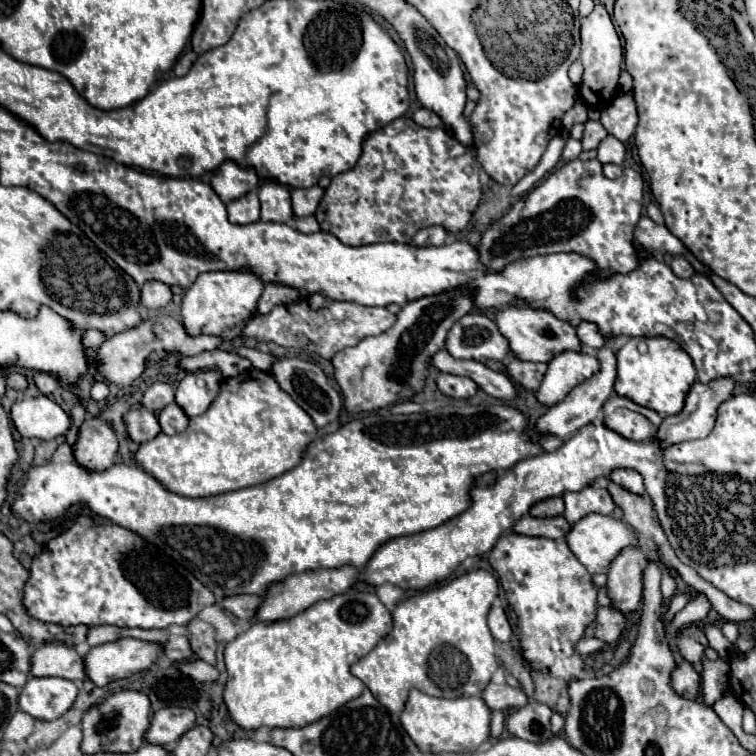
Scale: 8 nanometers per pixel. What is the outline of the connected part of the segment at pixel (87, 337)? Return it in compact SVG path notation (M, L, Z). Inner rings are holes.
M88 329L82 333L82 347L84 349L96 349L100 343L104 341L104 335L100 331L94 331L94 329Z

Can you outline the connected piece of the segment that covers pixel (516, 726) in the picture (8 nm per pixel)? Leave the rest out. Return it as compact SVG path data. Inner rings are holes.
M530 701L506 717L506 727L512 735L538 743L552 735L550 715L552 715L552 709L548 705Z

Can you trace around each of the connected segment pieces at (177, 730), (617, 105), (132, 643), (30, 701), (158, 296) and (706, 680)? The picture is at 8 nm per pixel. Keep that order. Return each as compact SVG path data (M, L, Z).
M164 707L154 713L144 739L152 745L162 745L162 747L172 745L186 733L186 729L194 725L194 721L196 717L192 709Z
M624 91L612 99L612 103L602 111L600 123L606 127L606 131L620 141L628 141L630 135L636 129L638 113L636 113L636 101L630 91Z
M122 637L90 647L84 657L84 671L96 687L104 687L110 681L124 679L142 669L148 669L154 661L158 661L160 655L160 645L156 643Z
M30 677L18 695L18 705L34 719L54 721L74 705L76 693L76 685L68 679Z
M148 281L142 285L142 299L140 301L148 309L160 309L172 301L172 291L166 283Z
M717 659L712 664L703 661L703 672L701 673L701 694L706 705L712 706L720 699L725 691L726 681L728 683L729 661Z

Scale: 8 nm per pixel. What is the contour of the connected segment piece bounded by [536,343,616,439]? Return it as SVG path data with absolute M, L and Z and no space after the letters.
M606 343L604 347L598 349L596 357L600 361L600 371L596 375L592 375L590 379L586 379L584 383L580 383L578 387L574 387L562 403L556 403L554 407L550 407L538 419L538 423L536 423L536 431L538 433L550 433L550 435L568 439L576 431L580 431L582 427L586 427L588 423L592 423L598 417L600 407L604 405L604 401L610 397L610 393L614 389L614 379L616 379L616 351L614 351L614 347L610 343Z

